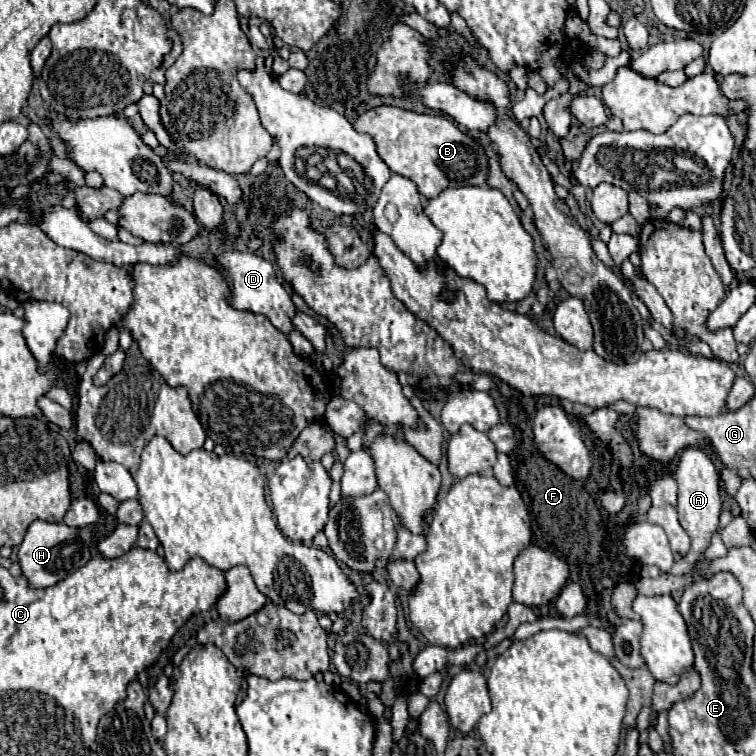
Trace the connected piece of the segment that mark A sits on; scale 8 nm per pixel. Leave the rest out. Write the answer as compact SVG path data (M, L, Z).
M686 448L676 464L674 478L678 482L678 514L680 514L680 524L692 538L692 546L686 556L682 556L674 566L672 572L674 576L684 576L696 572L696 564L702 560L706 548L710 546L712 536L720 530L720 512L722 512L722 500L720 500L720 490L718 490L718 472L710 460L710 456L700 450L700 448Z

